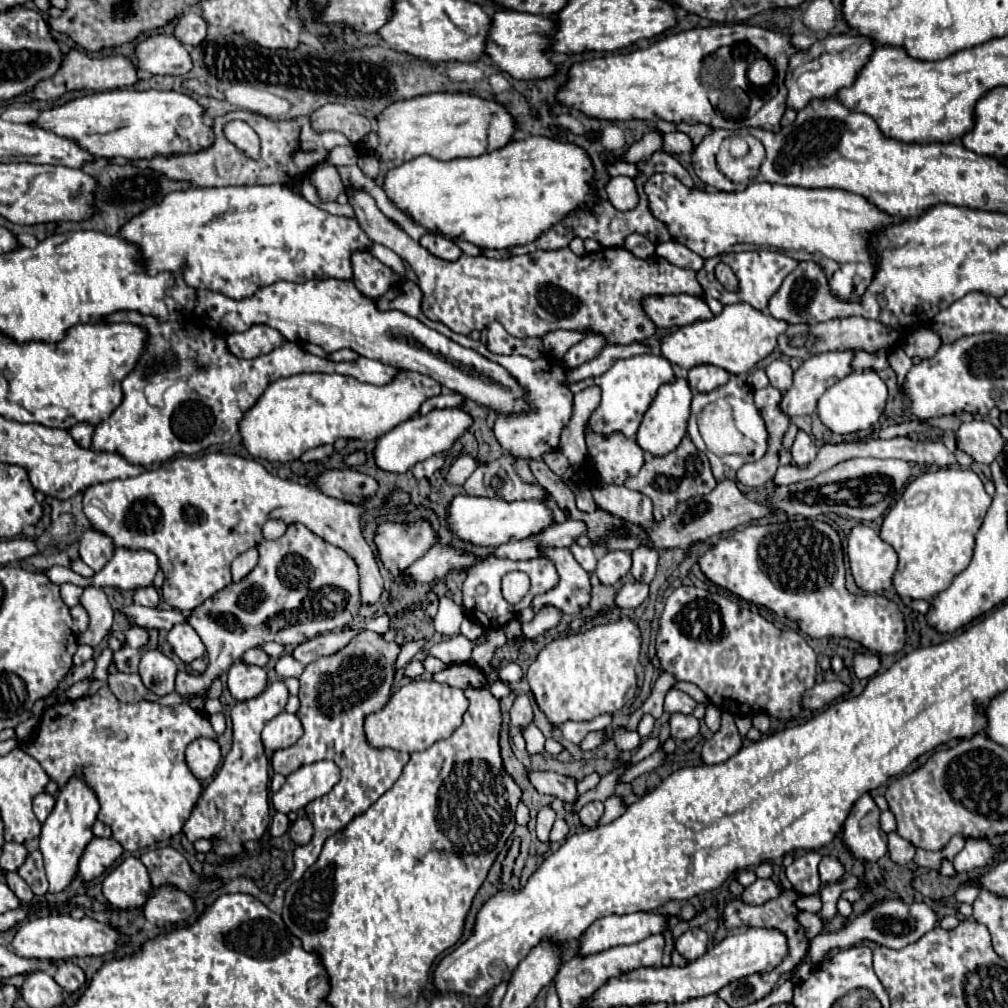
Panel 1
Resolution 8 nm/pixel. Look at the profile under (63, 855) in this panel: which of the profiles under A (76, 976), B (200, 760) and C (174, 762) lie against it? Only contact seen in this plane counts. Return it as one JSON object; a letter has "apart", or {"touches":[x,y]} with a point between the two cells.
{"A":"apart","B":"apart","C":{"touches":[89,786]}}

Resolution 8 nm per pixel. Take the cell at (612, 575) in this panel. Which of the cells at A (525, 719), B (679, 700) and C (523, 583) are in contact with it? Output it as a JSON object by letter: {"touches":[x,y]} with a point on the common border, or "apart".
{"A":"apart","B":"apart","C":"apart"}

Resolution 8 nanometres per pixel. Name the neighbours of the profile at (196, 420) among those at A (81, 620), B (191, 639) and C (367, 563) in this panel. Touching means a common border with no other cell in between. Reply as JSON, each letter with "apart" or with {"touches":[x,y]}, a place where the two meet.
{"A":"apart","B":"apart","C":{"touches":[184,455]}}

